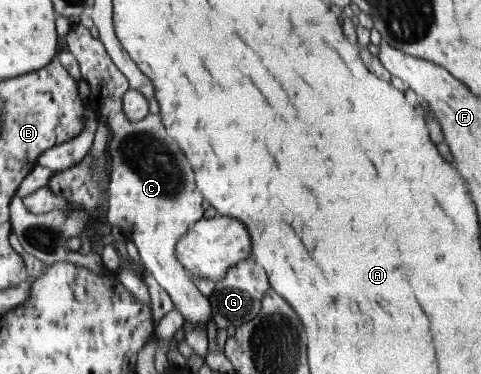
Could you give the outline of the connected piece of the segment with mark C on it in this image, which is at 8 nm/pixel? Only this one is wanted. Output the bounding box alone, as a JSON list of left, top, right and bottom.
[66,23,211,326]

